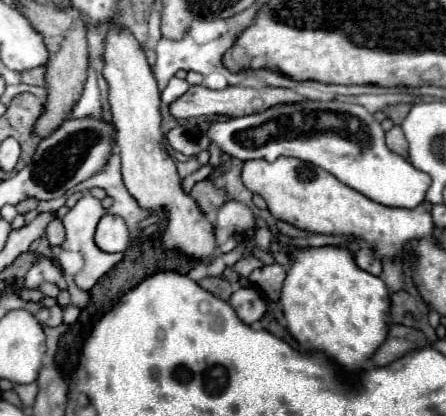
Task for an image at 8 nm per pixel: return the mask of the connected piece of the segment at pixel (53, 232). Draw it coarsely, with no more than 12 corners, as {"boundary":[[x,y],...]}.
{"boundary":[[54,217],[46,227],[50,245],[64,241],[64,225]]}

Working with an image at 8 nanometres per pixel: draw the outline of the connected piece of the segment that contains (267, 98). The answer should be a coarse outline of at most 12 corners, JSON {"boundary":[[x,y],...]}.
{"boundary":[[190,87],[170,105],[176,119],[252,115],[306,101],[292,89]]}

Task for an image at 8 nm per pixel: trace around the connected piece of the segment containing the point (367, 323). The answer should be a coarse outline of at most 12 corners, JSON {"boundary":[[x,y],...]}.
{"boundary":[[300,247],[280,303],[306,351],[358,373],[390,293],[344,247]]}

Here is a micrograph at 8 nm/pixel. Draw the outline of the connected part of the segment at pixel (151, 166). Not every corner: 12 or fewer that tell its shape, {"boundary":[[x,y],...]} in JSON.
{"boundary":[[110,29],[104,77],[124,185],[164,249],[208,261],[214,227],[164,149],[142,45]]}

